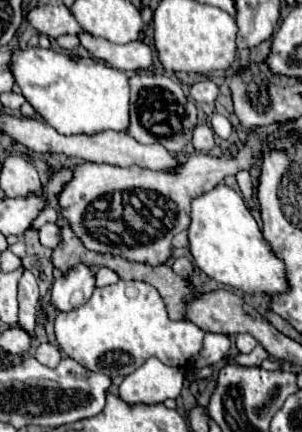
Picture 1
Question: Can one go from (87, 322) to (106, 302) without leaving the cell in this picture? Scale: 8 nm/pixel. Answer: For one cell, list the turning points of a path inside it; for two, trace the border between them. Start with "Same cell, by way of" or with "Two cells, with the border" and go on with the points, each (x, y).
Same cell, by way of (107, 322)

